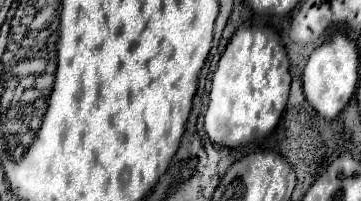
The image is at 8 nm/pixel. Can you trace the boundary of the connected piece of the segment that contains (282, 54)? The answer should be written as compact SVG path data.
M241 24L221 54L213 74L205 112L207 136L215 144L237 148L271 134L287 106L289 86L289 60L279 34L273 28Z

